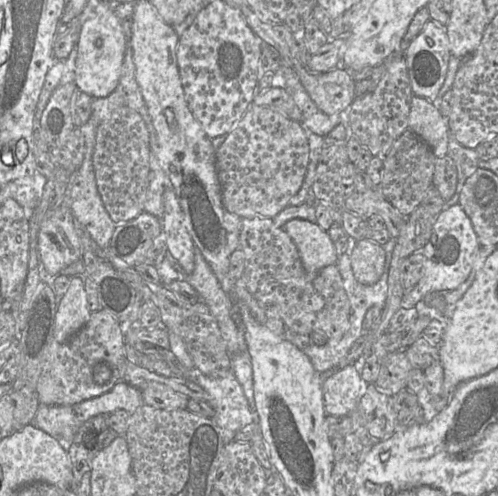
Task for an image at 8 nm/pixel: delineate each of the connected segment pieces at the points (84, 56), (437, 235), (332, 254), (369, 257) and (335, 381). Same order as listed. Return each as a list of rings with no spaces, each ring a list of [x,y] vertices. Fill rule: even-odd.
[[[111,3],[91,5],[91,15],[81,24],[76,41],[77,57],[73,82],[77,89],[92,98],[107,97],[119,82],[127,40],[114,13],[113,5]]]
[[[459,204],[444,208],[436,217],[431,236],[418,252],[424,256],[422,276],[410,290],[405,290],[400,308],[415,308],[418,302],[433,294],[458,288],[468,278],[480,244],[472,222]]]
[[[292,219],[283,230],[295,244],[306,272],[314,274],[326,266],[336,265],[338,255],[334,242],[316,223]]]
[[[367,238],[355,241],[350,259],[354,276],[362,284],[375,284],[384,273],[386,252],[383,245]]]
[[[347,365],[325,378],[321,387],[326,413],[349,416],[358,406],[364,383],[353,365]]]

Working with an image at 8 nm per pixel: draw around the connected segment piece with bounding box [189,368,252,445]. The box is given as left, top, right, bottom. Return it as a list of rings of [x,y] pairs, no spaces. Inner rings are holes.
[[[190,369],[189,377],[208,394],[209,405],[214,409],[211,418],[219,428],[224,445],[233,442],[236,432],[252,423],[252,414],[243,389],[229,369],[204,375]]]

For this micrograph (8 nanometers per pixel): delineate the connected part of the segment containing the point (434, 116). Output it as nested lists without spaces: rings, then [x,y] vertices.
[[[413,96],[408,125],[409,129],[429,146],[436,158],[447,155],[448,121],[433,102]]]

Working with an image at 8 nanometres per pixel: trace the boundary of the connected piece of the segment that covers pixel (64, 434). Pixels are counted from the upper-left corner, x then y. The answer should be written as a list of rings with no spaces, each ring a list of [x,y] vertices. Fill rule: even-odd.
[[[39,405],[32,424],[37,428],[45,431],[57,440],[65,439],[67,443],[71,443],[74,436],[80,429],[82,421],[76,416],[72,409],[72,406],[50,406],[50,405]]]

